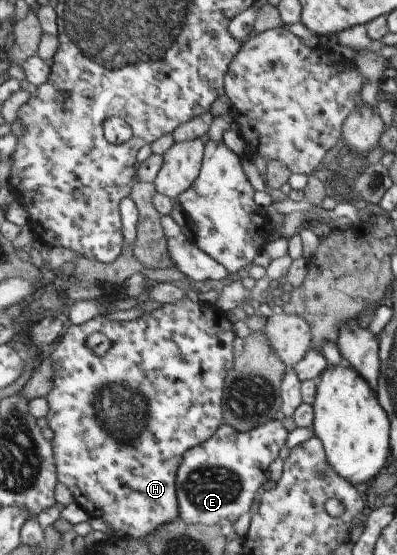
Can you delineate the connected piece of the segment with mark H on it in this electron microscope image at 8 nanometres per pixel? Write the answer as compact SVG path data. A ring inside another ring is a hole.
M186 297L176 304L162 306L149 314L143 314L134 321L116 322L116 320L108 320L104 315L99 315L84 325L68 324L64 336L56 343L51 354L55 377L53 378L53 388L46 397L48 402L46 419L48 427L54 432L51 444L55 450L58 480L71 491L75 503L85 509L91 518L99 518L108 523L116 536L134 539L146 538L163 525L180 518L177 478L185 454L189 449L202 445L214 437L224 424L224 390L228 374L235 366L234 338L236 338L236 334L234 334L232 325L232 322L219 311L217 304L196 303ZM96 331L106 334L112 342L110 350L102 357L94 356L92 350L86 346L86 338Z

